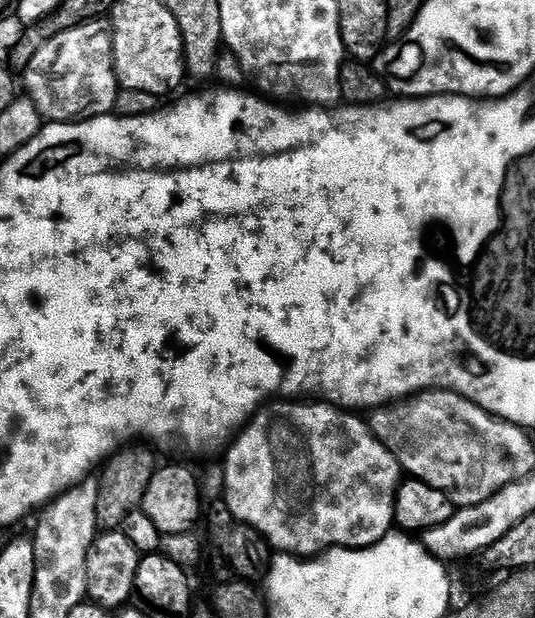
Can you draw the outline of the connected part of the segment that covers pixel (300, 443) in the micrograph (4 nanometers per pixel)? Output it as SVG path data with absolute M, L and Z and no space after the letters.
M275 402L255 413L251 423L236 435L233 443L226 449L227 469L223 472L223 492L227 495L227 508L234 519L254 528L272 549L296 558L314 558L332 548L368 548L392 531L395 520L395 492L401 483L401 469L392 454L371 432L366 423L358 420L358 415L348 414L334 404L311 402Z

